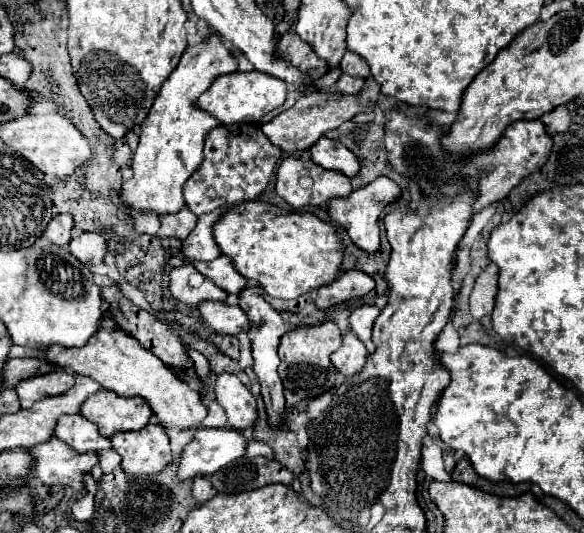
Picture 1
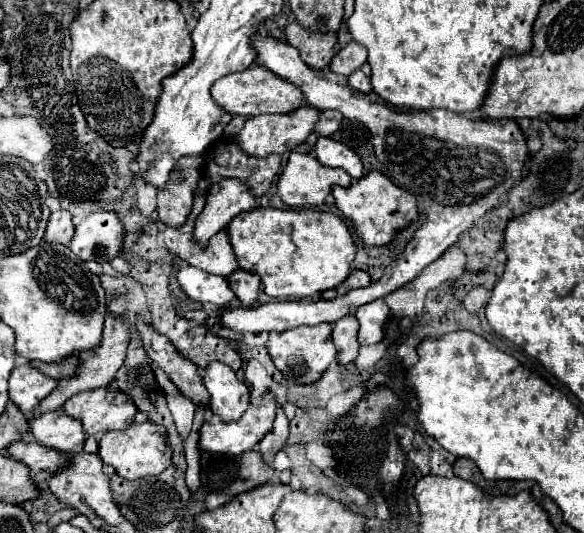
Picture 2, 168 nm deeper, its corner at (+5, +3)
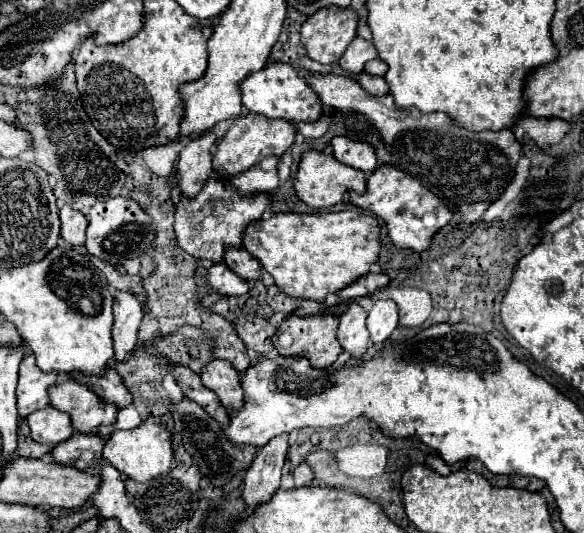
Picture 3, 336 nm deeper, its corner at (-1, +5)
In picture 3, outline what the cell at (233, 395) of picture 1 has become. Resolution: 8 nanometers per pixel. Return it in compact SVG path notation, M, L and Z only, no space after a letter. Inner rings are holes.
M212 360L208 362L202 372L200 372L202 384L212 390L218 398L220 404L228 410L238 410L242 408L242 386L240 386L240 374L232 368L228 360Z

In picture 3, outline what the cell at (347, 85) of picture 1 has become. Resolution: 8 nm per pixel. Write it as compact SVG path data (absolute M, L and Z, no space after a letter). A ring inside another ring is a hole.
M360 74L360 86L368 92L368 94L374 94L374 96L384 96L388 94L388 84L384 78L380 76L370 76L370 74Z

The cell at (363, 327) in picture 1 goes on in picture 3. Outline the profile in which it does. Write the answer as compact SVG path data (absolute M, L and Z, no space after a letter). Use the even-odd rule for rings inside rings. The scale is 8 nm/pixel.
M376 300L368 312L368 332L374 342L384 342L398 326L398 308L392 300Z

